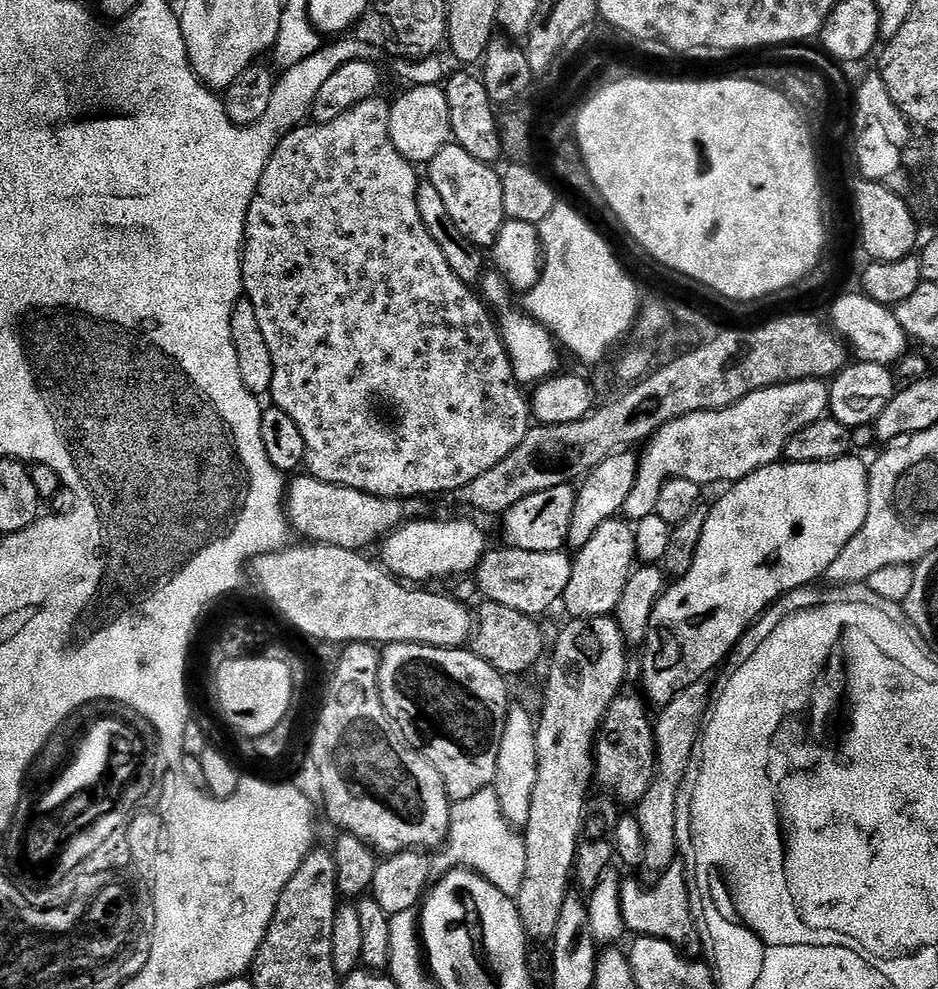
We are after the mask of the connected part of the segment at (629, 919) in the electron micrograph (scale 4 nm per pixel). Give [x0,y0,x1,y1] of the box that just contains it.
[621,862,698,946]

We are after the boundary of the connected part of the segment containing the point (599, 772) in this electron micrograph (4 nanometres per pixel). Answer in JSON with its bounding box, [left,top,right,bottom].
[594,694,656,806]

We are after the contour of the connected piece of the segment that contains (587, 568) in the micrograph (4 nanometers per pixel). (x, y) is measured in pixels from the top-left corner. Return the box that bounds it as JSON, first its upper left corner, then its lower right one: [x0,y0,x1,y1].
[562,518,638,620]

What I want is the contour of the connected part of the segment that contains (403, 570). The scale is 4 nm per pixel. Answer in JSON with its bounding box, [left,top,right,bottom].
[380,520,488,583]

